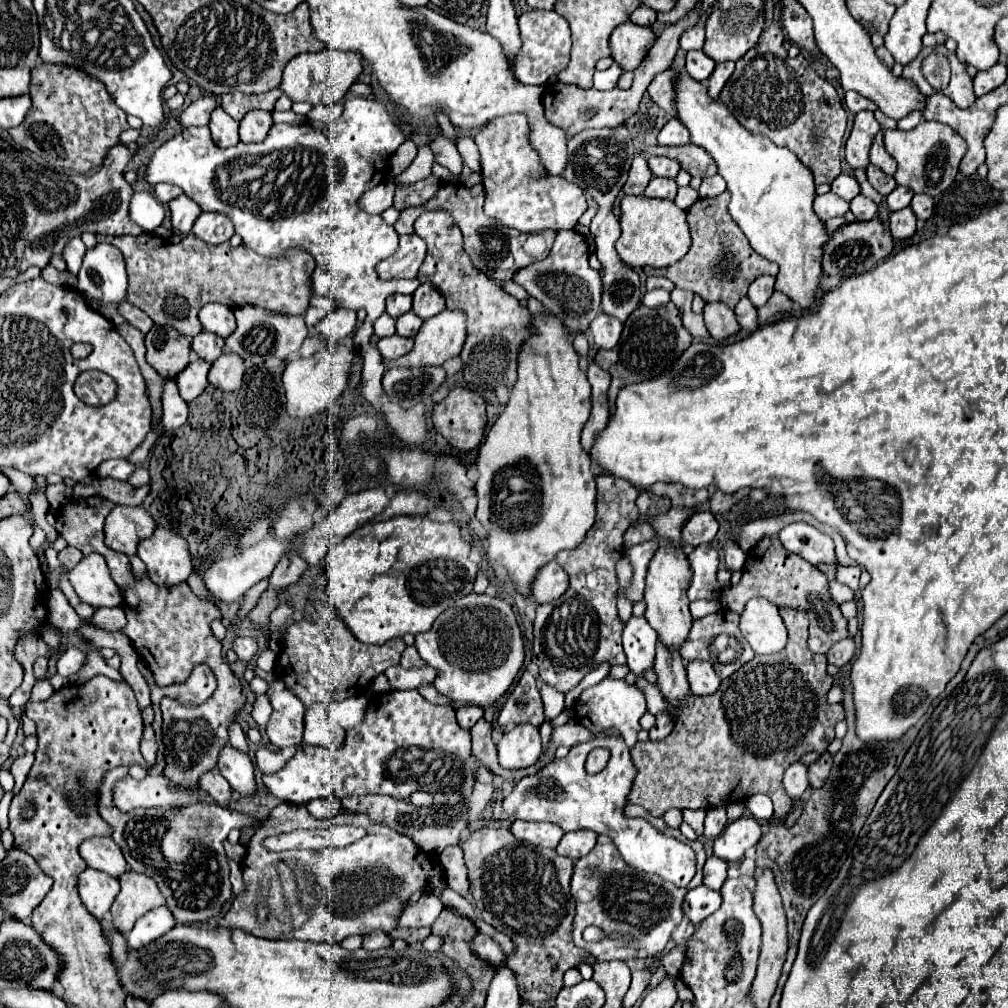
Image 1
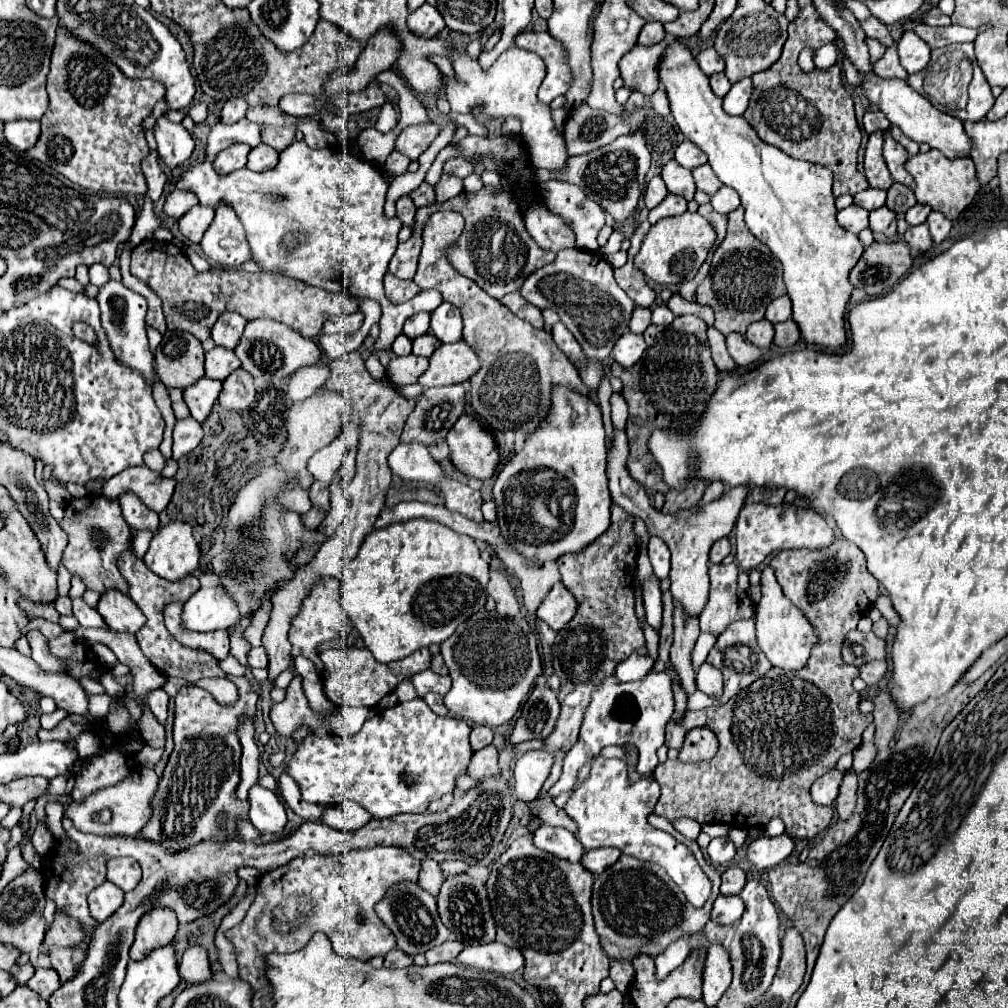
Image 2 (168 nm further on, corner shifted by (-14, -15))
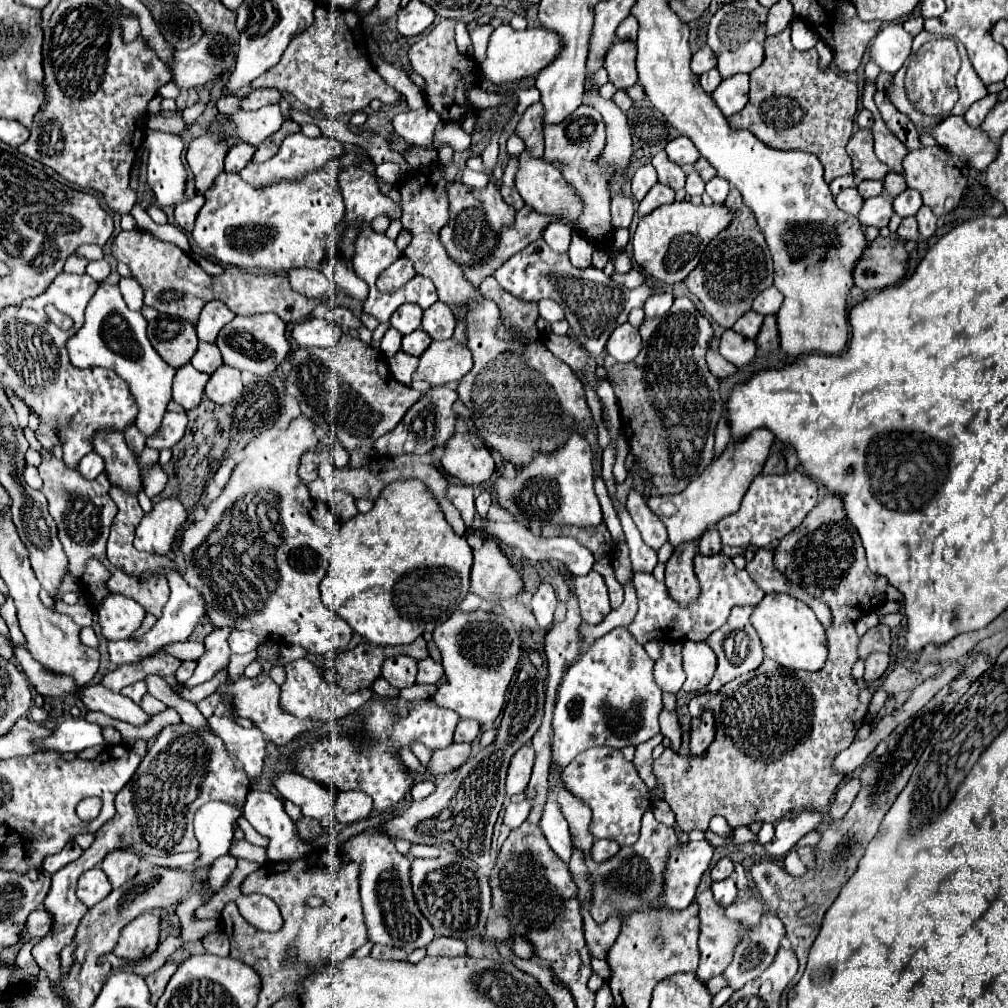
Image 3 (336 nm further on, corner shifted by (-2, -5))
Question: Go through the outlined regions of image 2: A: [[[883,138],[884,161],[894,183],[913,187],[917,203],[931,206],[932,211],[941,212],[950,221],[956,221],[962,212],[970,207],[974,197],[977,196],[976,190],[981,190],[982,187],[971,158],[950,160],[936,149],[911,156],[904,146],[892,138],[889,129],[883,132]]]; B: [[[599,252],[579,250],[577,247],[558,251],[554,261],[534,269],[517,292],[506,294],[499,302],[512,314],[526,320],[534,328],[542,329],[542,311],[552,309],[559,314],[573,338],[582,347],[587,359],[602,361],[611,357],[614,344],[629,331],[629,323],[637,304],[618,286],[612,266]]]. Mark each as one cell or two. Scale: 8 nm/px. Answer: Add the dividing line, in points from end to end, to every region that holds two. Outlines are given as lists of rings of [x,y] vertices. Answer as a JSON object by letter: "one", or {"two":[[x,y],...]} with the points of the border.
{"A":{"two":[[911,156],[904,166],[911,176],[913,186]]},"B":{"two":[[519,291],[518,293],[524,299],[541,311]]}}

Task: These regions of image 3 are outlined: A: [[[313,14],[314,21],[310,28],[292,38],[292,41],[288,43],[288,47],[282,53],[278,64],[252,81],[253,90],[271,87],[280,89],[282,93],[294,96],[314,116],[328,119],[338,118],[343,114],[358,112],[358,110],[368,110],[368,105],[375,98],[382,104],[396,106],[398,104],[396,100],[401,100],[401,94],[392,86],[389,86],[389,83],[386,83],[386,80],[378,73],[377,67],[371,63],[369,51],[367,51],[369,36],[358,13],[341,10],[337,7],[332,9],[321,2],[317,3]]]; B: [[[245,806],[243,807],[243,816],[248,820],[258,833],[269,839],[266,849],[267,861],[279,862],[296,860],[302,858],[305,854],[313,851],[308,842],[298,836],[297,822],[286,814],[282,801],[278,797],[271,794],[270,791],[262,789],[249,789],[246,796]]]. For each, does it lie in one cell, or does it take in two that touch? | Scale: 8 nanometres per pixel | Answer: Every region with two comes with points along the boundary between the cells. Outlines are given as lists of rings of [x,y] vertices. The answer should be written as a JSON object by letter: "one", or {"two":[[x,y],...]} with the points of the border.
{"A":"one","B":"one"}

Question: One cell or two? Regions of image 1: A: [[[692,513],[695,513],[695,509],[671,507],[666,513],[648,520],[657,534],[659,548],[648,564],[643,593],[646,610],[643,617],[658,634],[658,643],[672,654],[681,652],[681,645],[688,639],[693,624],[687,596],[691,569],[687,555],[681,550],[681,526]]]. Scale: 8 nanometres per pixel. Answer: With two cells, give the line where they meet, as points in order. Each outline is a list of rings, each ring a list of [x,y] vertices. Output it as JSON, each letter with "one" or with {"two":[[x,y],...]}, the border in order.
{"A":"one"}

